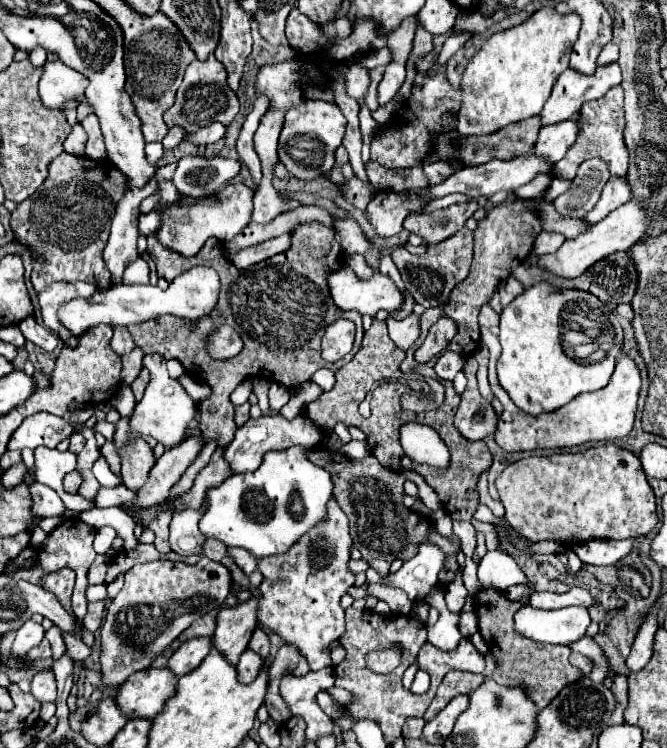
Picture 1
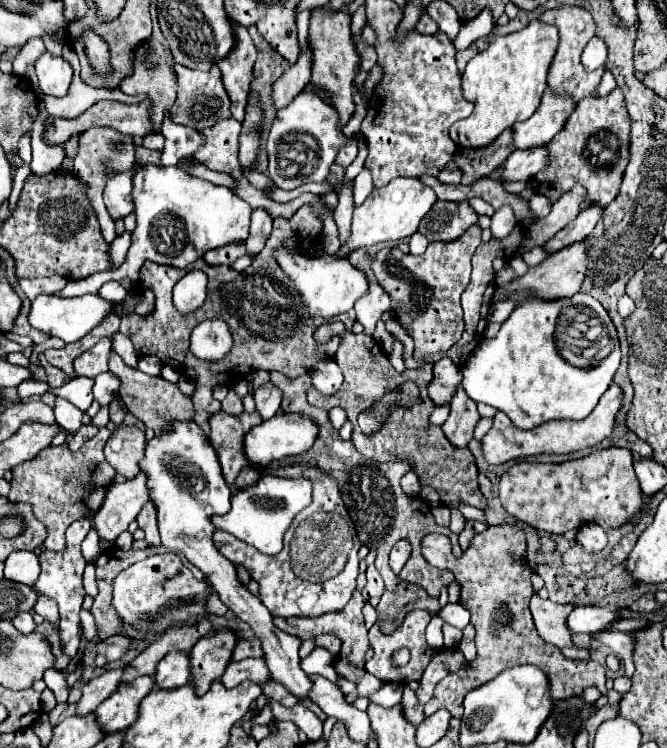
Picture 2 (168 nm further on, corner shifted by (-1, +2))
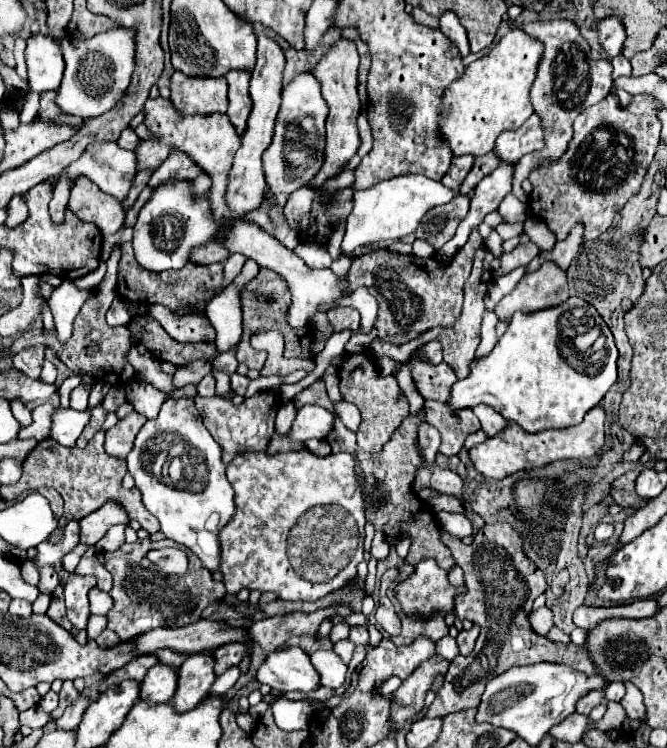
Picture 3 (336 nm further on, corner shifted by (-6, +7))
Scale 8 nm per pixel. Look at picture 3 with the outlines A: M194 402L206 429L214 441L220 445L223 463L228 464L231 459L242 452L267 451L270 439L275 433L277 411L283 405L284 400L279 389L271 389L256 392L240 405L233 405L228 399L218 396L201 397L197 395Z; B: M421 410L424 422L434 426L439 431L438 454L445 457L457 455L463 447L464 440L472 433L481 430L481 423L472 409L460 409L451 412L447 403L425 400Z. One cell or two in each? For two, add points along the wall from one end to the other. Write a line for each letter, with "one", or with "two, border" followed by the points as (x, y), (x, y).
A: one
B: one

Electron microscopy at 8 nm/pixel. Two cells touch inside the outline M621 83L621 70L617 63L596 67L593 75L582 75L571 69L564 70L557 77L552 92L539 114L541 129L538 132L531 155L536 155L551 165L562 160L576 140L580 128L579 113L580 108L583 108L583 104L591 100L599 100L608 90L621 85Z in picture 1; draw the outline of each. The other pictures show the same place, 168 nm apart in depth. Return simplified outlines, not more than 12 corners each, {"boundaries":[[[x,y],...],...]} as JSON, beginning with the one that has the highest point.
{"boundaries":[[[617,63],[593,75],[571,69],[557,77],[540,112],[540,127],[579,115],[622,83]],[[579,115],[541,127],[531,155],[558,163],[574,145]]]}

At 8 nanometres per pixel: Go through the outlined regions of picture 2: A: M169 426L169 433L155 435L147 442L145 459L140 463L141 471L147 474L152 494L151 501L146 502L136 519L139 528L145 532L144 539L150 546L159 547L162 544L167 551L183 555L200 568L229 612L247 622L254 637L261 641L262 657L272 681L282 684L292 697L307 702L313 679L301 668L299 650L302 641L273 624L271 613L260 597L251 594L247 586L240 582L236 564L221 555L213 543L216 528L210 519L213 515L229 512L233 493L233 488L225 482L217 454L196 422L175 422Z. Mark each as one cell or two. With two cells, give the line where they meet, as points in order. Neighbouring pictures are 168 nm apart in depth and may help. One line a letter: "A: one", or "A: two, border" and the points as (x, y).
A: two, border (151, 501), (156, 508), (156, 522), (162, 543)

